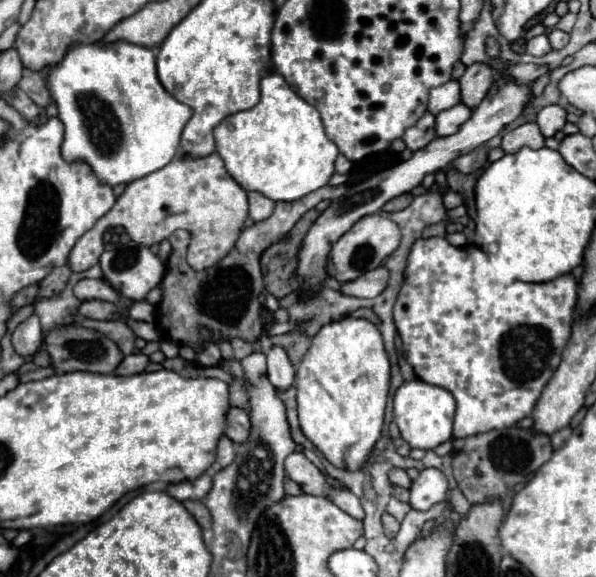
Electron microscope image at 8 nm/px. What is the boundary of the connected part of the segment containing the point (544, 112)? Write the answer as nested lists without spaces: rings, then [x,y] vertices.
[[[558,104],[546,106],[546,108],[542,108],[542,110],[538,112],[536,124],[540,126],[540,132],[542,132],[546,138],[550,138],[550,136],[554,136],[558,130],[564,128],[564,124],[566,124],[566,110],[564,110],[562,106],[558,106]]]

